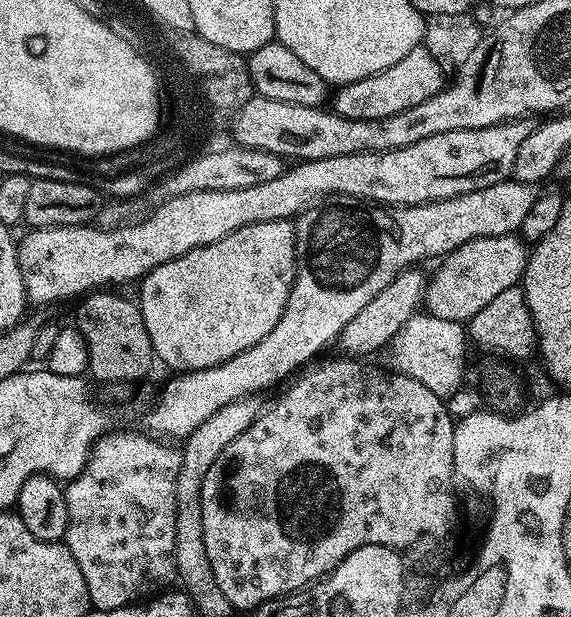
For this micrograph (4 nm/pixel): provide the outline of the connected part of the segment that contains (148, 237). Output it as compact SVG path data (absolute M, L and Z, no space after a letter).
M528 120L500 122L497 126L442 132L438 136L426 136L418 144L410 144L397 150L371 150L365 154L330 156L318 160L297 161L293 168L285 168L282 176L266 180L266 184L254 184L250 188L233 190L195 190L189 194L172 194L157 210L152 210L141 222L129 226L112 226L103 230L100 224L86 226L51 226L32 228L24 239L19 239L16 256L20 265L24 291L28 302L56 302L74 294L87 295L97 288L107 287L107 282L132 282L143 279L154 268L182 256L199 246L209 246L232 234L238 228L259 222L286 222L304 213L313 202L329 194L345 194L362 198L365 202L378 202L381 206L417 206L423 202L437 202L466 192L481 190L505 181L514 168L518 148L534 129Z

